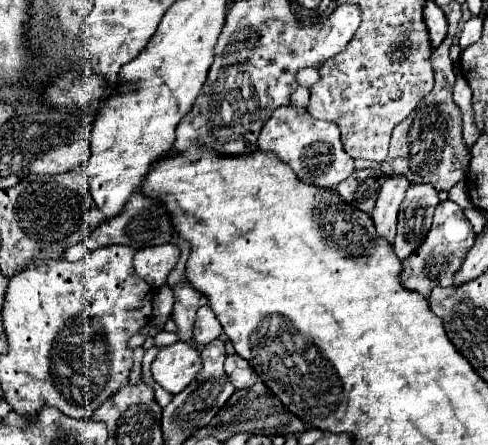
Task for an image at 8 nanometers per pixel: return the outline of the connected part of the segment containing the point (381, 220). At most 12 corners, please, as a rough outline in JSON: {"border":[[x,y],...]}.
{"border":[[405,176],[385,180],[371,212],[377,234],[393,244],[397,214],[409,186]]}

